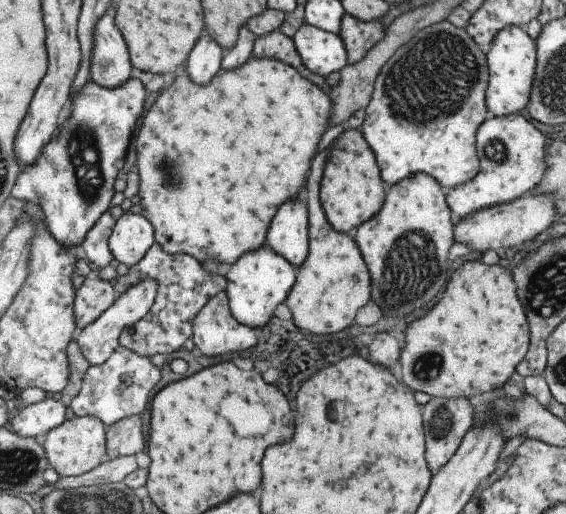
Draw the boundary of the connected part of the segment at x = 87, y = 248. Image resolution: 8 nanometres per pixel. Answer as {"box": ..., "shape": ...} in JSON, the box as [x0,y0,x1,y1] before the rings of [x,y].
{"box":[79,211,115,272],"shape":[[[109,211],[102,212],[92,228],[84,235],[83,242],[79,244],[80,254],[89,262],[94,272],[108,265],[113,258],[107,240],[114,223],[115,220]]]}

